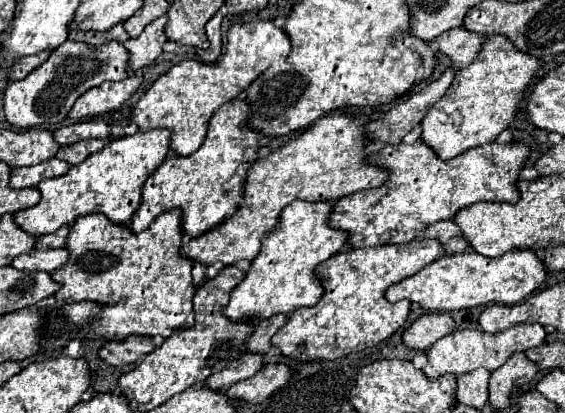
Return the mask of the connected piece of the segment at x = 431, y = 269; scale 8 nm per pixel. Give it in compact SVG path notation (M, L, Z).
M530 249L510 251L496 259L468 251L468 253L444 255L436 259L434 263L426 265L422 271L414 273L412 277L394 283L392 287L386 289L386 299L388 301L408 299L412 303L418 303L422 309L448 313L456 309L490 305L490 303L514 305L514 303L524 301L536 289L540 289L544 281L546 281L544 263Z

